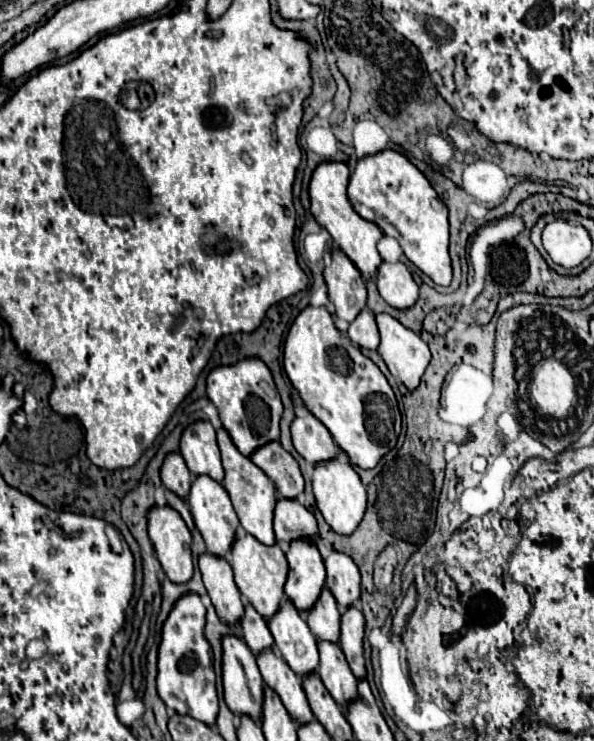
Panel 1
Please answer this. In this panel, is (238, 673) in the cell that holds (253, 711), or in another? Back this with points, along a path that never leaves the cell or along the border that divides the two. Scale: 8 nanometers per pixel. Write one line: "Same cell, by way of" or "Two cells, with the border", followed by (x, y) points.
Same cell, by way of (252, 709)

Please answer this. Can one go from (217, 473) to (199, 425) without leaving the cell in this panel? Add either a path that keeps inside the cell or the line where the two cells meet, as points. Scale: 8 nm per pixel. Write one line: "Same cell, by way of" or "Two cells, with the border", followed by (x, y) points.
Same cell, by way of (212, 446)

